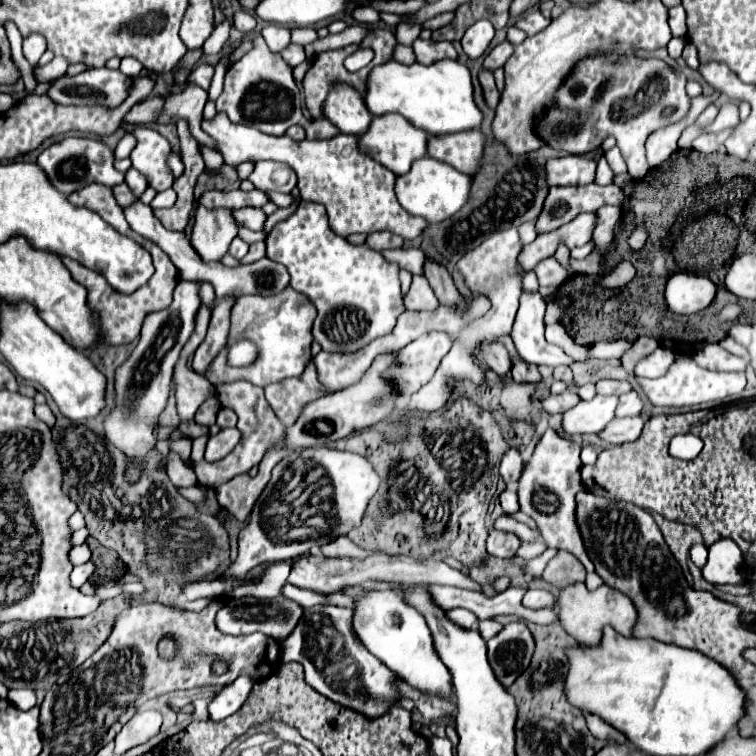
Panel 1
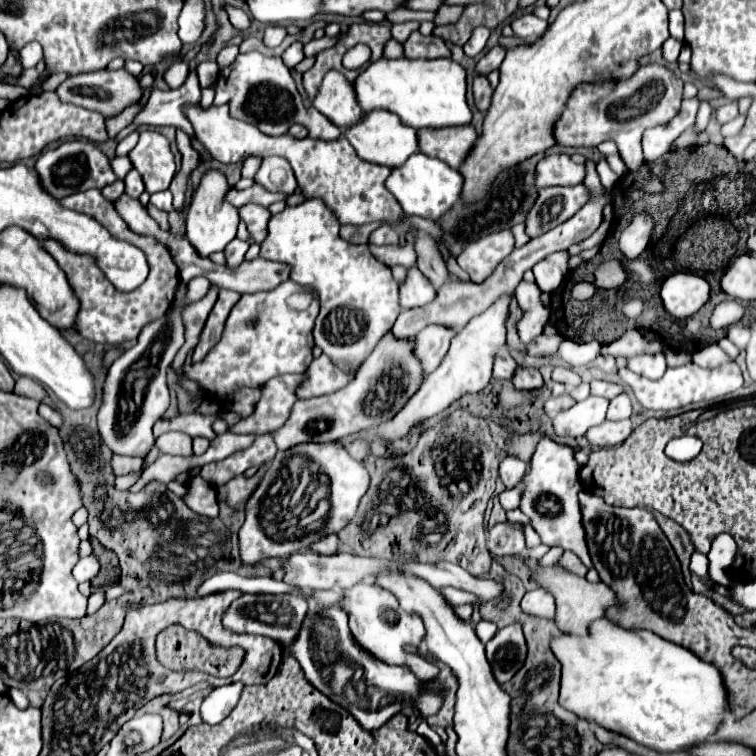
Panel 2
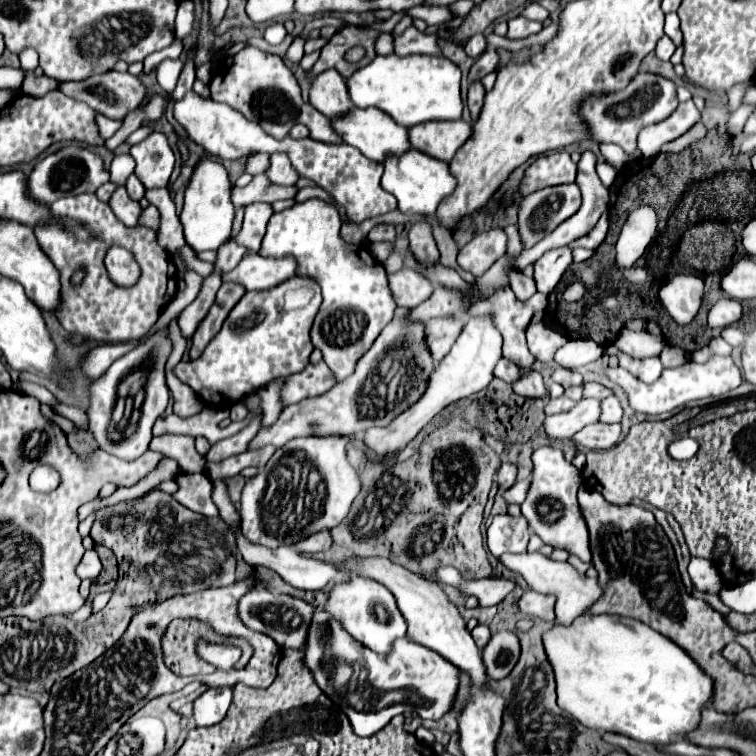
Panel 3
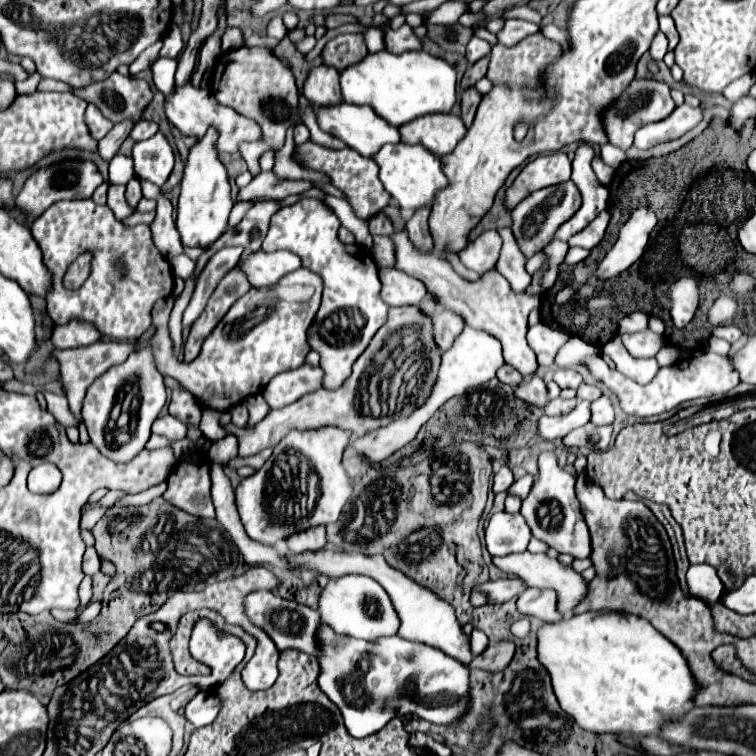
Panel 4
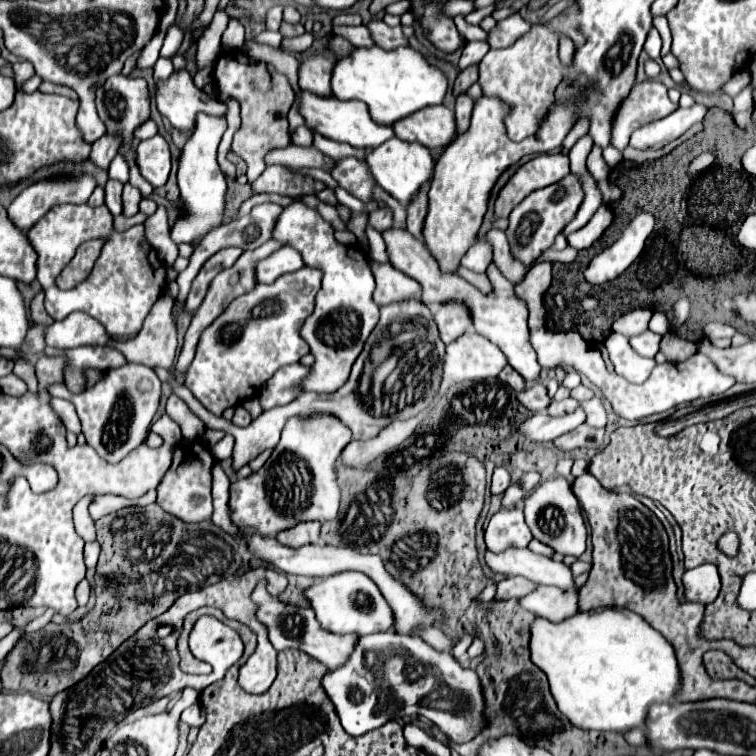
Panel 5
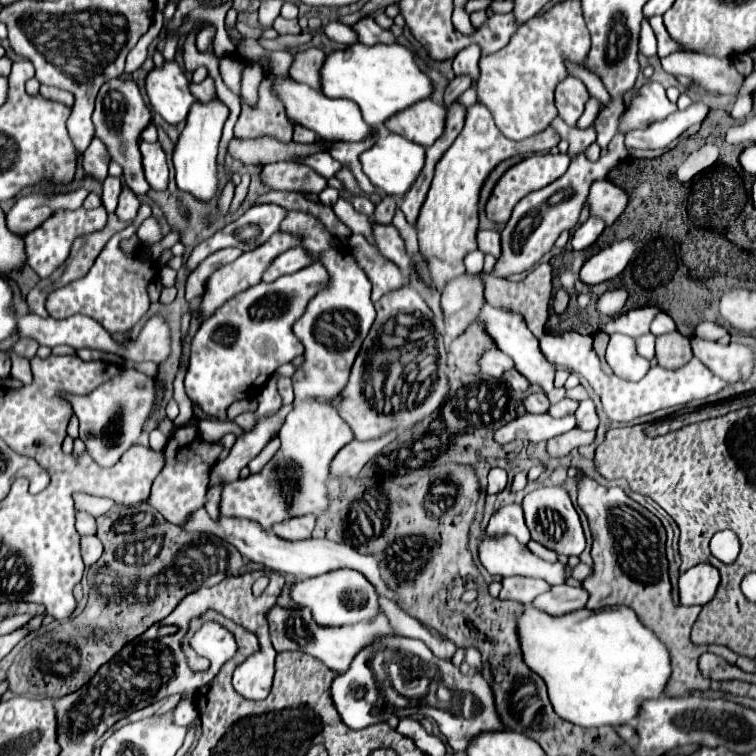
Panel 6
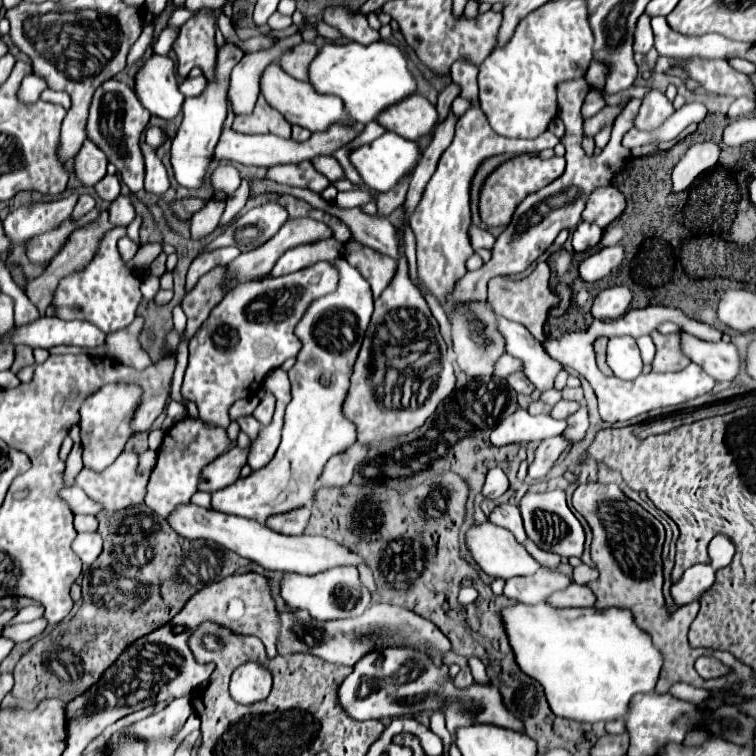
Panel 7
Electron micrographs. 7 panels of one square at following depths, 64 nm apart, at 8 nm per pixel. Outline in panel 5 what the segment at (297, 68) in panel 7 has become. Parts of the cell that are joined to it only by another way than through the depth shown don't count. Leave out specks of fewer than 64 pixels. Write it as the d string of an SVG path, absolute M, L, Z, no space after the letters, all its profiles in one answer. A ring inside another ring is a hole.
M310 56L302 60L298 66L298 86L318 96L332 96L330 94L332 64L334 60L328 56Z

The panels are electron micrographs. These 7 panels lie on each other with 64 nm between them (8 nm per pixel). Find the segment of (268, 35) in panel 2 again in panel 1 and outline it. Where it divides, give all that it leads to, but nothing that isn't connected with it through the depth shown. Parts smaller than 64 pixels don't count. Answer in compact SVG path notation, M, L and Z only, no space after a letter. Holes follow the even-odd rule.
M268 24L262 30L262 36L264 36L264 40L272 52L282 52L290 44L290 28L284 28L284 26Z

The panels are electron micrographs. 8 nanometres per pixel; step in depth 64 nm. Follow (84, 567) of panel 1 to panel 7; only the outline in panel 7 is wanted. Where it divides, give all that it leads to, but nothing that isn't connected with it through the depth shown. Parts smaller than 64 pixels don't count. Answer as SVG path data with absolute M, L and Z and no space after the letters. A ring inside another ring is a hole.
M82 532L82 534L78 534L76 540L72 542L72 550L78 554L78 558L80 558L86 566L90 566L90 564L98 558L98 554L102 552L102 538L100 538L98 532L92 532L92 534Z

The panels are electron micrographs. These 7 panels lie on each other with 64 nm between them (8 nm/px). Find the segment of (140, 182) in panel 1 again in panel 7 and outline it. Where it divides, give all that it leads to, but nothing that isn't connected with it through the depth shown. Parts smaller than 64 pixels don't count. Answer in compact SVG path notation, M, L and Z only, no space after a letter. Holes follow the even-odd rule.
M120 194L110 206L108 206L108 214L110 214L110 224L112 226L128 226L134 220L134 206L130 196Z

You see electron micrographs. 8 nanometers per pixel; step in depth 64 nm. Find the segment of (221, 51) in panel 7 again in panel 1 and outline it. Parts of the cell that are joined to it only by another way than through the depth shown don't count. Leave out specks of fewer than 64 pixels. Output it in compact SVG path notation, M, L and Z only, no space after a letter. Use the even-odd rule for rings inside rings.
M202 204L196 206L190 242L202 260L220 262L236 234L238 224L230 208L204 208Z

